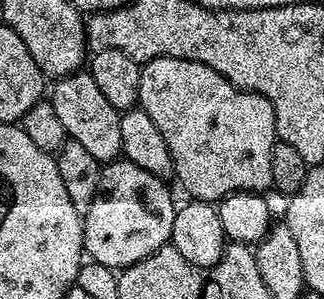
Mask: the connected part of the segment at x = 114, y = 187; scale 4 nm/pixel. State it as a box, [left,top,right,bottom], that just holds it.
[82,158,176,270]

